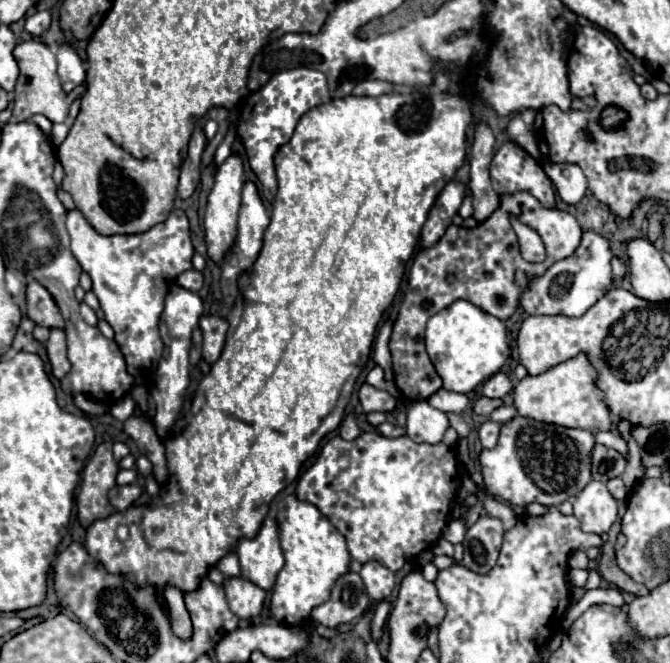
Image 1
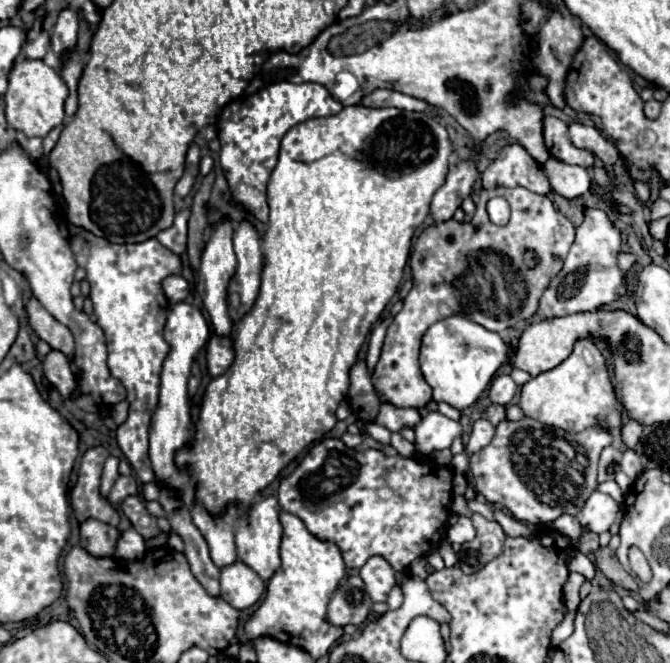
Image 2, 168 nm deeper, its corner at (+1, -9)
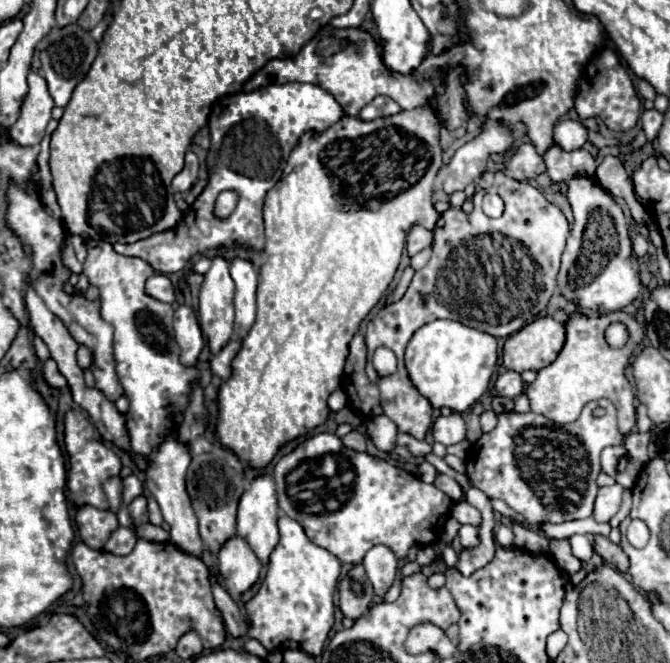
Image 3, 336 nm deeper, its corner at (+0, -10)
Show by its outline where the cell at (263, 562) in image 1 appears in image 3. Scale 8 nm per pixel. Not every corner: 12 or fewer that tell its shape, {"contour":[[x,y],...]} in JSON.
{"contour":[[258,475],[238,505],[236,533],[268,563],[278,543],[272,475]]}

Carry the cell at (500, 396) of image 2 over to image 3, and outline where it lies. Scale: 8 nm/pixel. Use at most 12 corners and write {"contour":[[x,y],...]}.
{"contour":[[504,371],[496,379],[502,397],[518,397],[524,381],[516,371]]}

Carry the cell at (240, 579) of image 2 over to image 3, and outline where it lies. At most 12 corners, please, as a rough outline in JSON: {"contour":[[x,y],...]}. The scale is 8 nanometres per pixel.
{"contour":[[234,535],[218,551],[224,587],[236,599],[250,589],[262,563]]}

